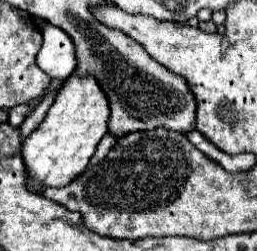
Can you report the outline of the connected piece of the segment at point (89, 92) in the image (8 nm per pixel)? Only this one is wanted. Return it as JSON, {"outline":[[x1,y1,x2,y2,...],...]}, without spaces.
{"outline":[[68,76,58,88,44,122,22,144,24,164,30,170,28,184,34,190,70,184,88,166,98,142,108,132,108,116,110,104,98,80,94,76]]}

